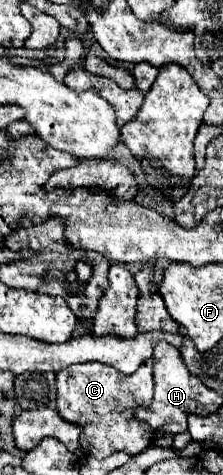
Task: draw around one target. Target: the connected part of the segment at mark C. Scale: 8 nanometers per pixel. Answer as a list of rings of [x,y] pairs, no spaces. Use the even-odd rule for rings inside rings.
[[[152,360],[145,361],[132,375],[124,375],[110,365],[100,363],[74,364],[58,373],[56,387],[58,414],[68,422],[82,425],[79,443],[91,457],[104,459],[116,451],[138,455],[151,445],[154,430],[147,423],[138,421],[134,413],[138,407],[150,407],[152,403]]]

